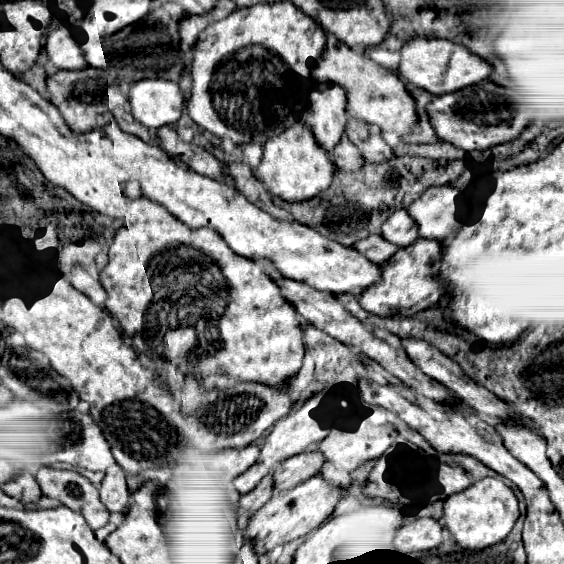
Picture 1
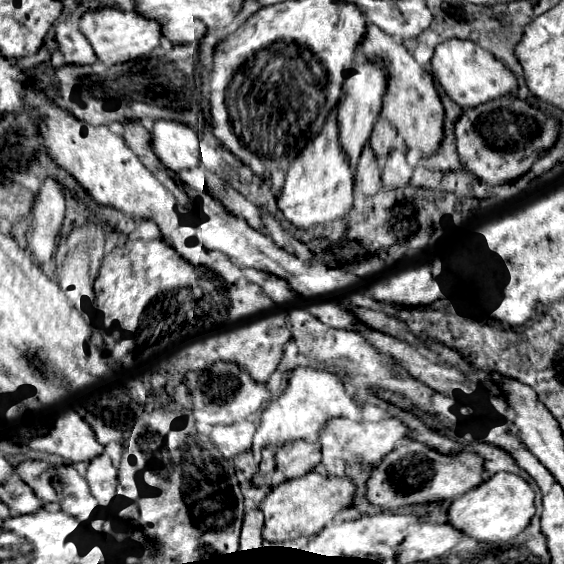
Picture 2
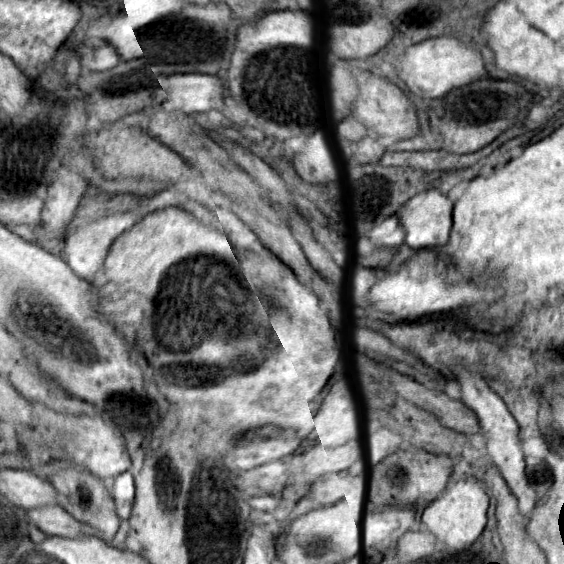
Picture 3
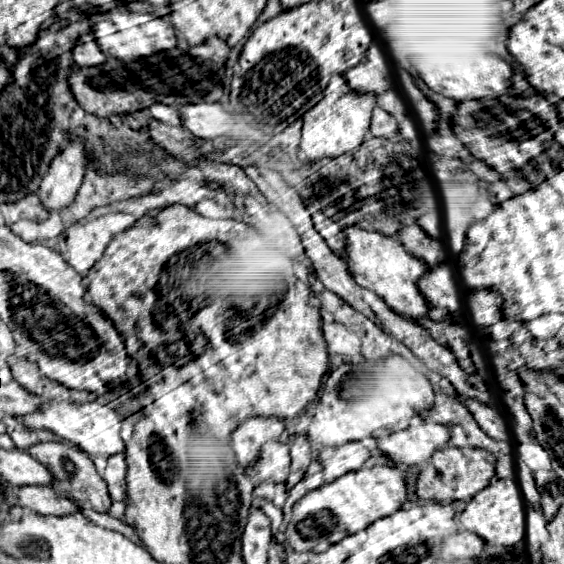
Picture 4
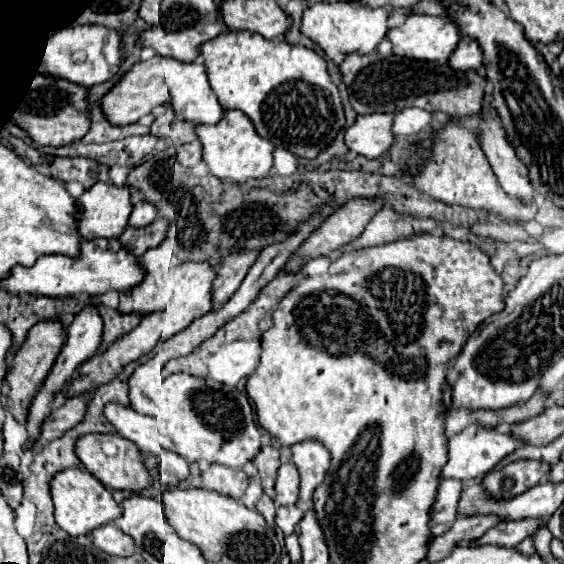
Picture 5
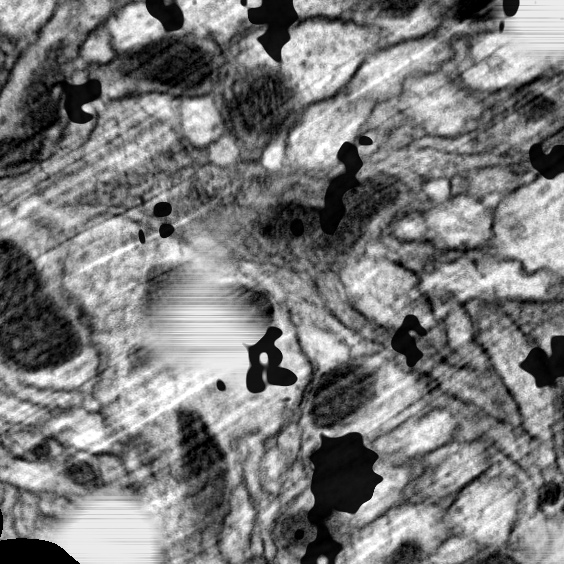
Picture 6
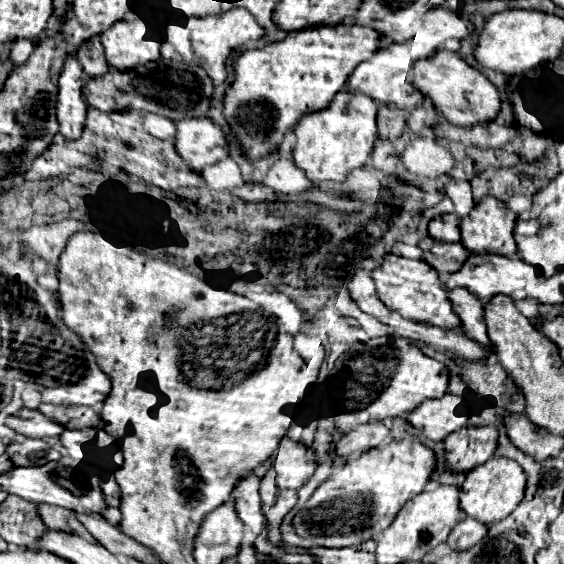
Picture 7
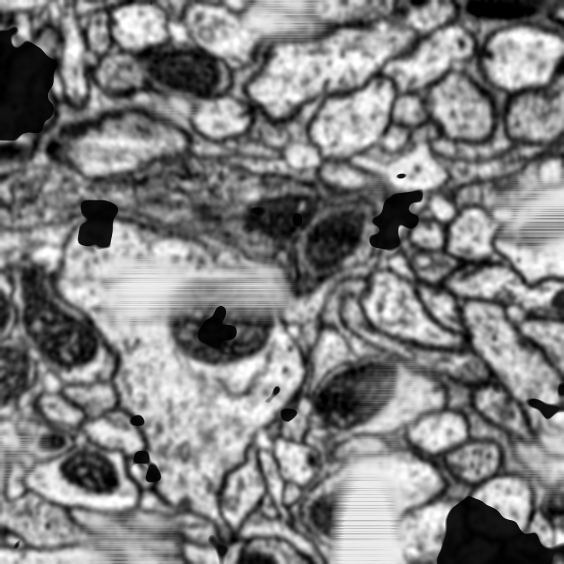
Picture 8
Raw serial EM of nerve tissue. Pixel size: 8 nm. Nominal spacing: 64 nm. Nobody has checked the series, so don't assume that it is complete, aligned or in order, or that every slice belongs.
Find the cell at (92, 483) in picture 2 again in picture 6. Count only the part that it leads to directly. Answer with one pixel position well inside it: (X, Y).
(115, 477)

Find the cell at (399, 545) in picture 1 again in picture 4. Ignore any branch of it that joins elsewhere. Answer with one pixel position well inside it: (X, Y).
(461, 545)

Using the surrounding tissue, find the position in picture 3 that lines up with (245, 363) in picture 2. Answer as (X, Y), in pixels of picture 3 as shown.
(292, 412)

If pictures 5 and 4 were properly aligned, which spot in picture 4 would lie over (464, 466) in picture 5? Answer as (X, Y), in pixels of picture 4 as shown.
(106, 442)

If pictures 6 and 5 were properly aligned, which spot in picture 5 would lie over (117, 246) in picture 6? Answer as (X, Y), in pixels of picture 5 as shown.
(460, 267)

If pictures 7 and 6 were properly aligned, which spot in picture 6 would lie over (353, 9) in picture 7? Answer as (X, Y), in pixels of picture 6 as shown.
(363, 6)

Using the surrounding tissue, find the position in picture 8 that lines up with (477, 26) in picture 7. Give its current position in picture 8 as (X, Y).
(472, 46)

